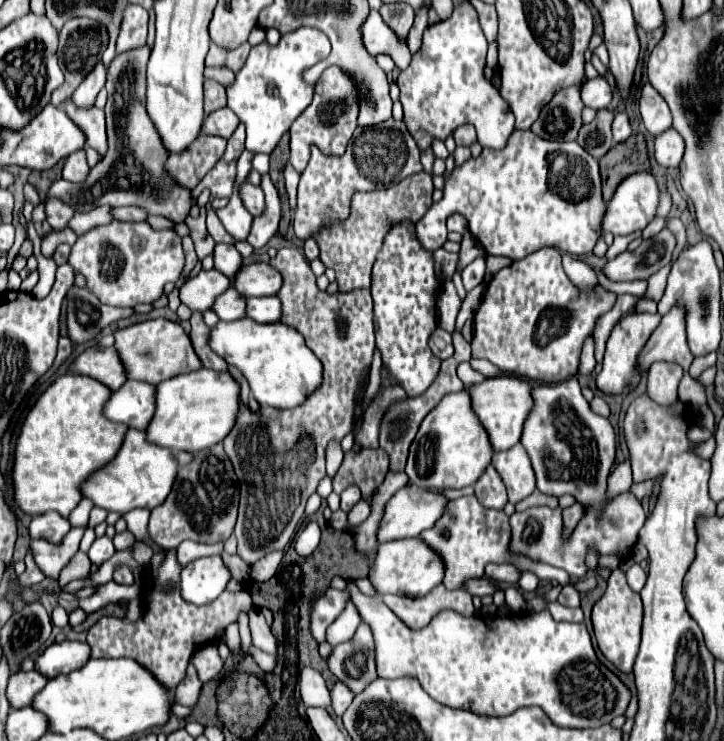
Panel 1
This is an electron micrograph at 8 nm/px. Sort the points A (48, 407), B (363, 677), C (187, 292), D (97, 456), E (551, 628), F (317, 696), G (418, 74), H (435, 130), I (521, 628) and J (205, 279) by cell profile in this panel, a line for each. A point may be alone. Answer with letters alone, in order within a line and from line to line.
A D
B
C J
E I
F
G H

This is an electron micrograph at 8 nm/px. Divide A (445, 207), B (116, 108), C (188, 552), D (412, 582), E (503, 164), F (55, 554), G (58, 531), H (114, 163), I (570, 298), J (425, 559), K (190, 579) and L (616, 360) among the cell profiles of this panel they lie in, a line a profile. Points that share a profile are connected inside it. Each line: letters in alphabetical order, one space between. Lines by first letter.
A E
B H
C
D J
F
G
I
K
L

